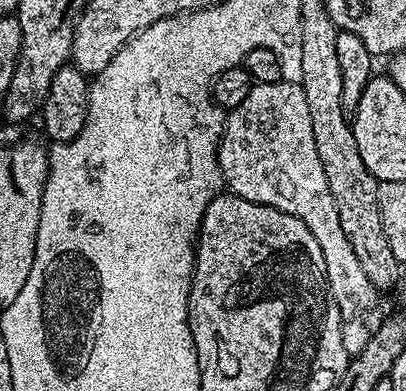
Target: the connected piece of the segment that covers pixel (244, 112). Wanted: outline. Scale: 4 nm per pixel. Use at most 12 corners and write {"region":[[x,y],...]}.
{"region":[[301,83],[250,87],[226,112],[233,195],[312,230],[360,354],[384,319],[340,226]]}

